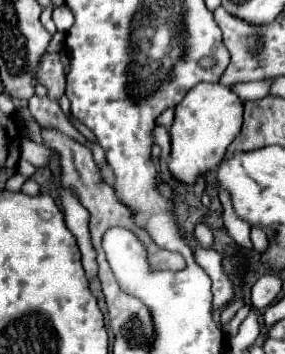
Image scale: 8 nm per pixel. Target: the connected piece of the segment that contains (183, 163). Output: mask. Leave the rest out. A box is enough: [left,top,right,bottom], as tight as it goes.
[169,83,243,183]

